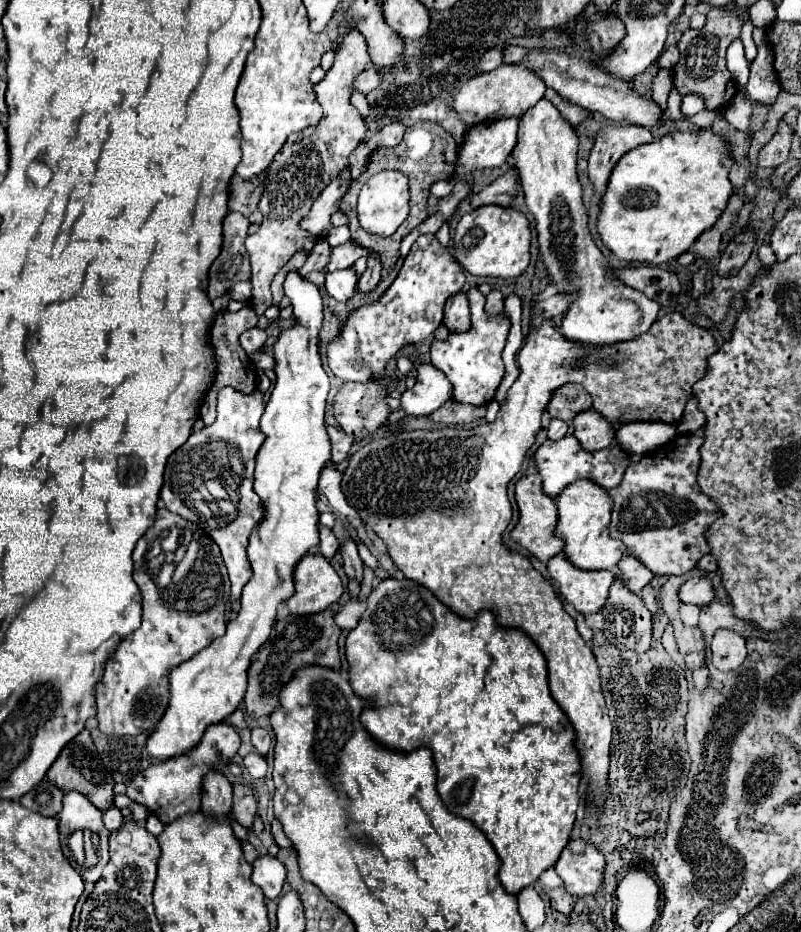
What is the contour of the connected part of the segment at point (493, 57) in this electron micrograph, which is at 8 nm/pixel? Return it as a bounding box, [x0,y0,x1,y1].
[477,48,501,72]

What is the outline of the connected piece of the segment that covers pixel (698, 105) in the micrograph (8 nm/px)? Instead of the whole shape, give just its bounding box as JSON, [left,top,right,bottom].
[681,96,705,116]

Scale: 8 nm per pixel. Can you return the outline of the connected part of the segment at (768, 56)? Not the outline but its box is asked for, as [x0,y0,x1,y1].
[743,28,781,106]

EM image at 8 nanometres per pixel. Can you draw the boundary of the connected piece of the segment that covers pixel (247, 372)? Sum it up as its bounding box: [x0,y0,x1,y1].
[201,306,257,424]

